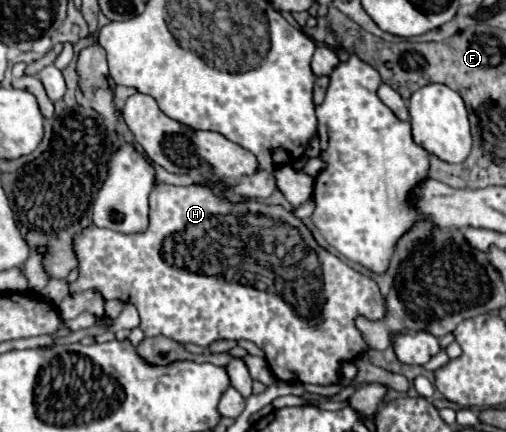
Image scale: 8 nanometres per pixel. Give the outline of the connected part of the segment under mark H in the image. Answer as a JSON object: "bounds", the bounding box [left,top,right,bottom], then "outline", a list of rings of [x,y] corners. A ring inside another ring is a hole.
{"bounds":[70,183,384,385],"outline":[[[158,183],[150,193],[150,219],[148,219],[148,229],[146,231],[124,235],[124,233],[116,233],[112,229],[100,229],[96,225],[90,225],[88,229],[84,229],[82,233],[78,233],[74,237],[72,249],[74,249],[76,259],[78,259],[78,279],[74,283],[70,283],[70,293],[82,293],[82,291],[88,291],[88,289],[98,289],[104,299],[122,299],[124,303],[136,305],[136,309],[140,313],[140,329],[144,331],[146,337],[164,335],[164,337],[176,339],[180,343],[196,343],[196,345],[202,345],[202,347],[208,347],[210,343],[214,343],[218,339],[234,339],[234,341],[248,339],[248,341],[254,341],[260,349],[266,351],[266,361],[268,361],[268,367],[270,367],[272,375],[278,381],[284,381],[284,383],[336,385],[340,381],[340,377],[342,377],[340,375],[342,365],[346,361],[358,359],[362,353],[366,353],[370,349],[366,345],[360,329],[354,323],[356,317],[362,315],[362,317],[366,317],[370,321],[384,319],[384,301],[382,301],[380,289],[374,283],[374,279],[354,271],[352,267],[348,267],[344,261],[340,261],[336,255],[328,253],[322,247],[320,247],[320,255],[316,255],[316,249],[318,249],[316,241],[312,239],[312,235],[306,229],[306,225],[300,219],[296,219],[290,211],[284,211],[280,205],[266,205],[266,203],[260,205],[260,201],[242,201],[242,203],[222,201],[218,195],[214,195],[212,189],[206,189],[202,185],[174,187],[174,185]],[[320,263],[324,265],[324,273],[322,273],[324,287],[322,287],[322,291],[324,291],[324,297],[326,297],[322,307],[320,307]]]}

